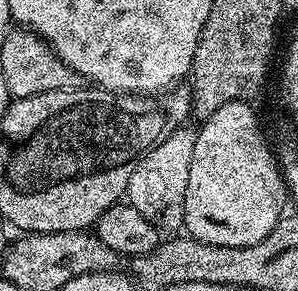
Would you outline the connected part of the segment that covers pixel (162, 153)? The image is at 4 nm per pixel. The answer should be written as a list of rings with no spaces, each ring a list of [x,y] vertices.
[[[190,126],[178,127],[165,141],[147,152],[129,171],[126,198],[157,229],[175,233],[183,227],[185,189],[189,189],[189,165],[193,161],[195,131]]]

